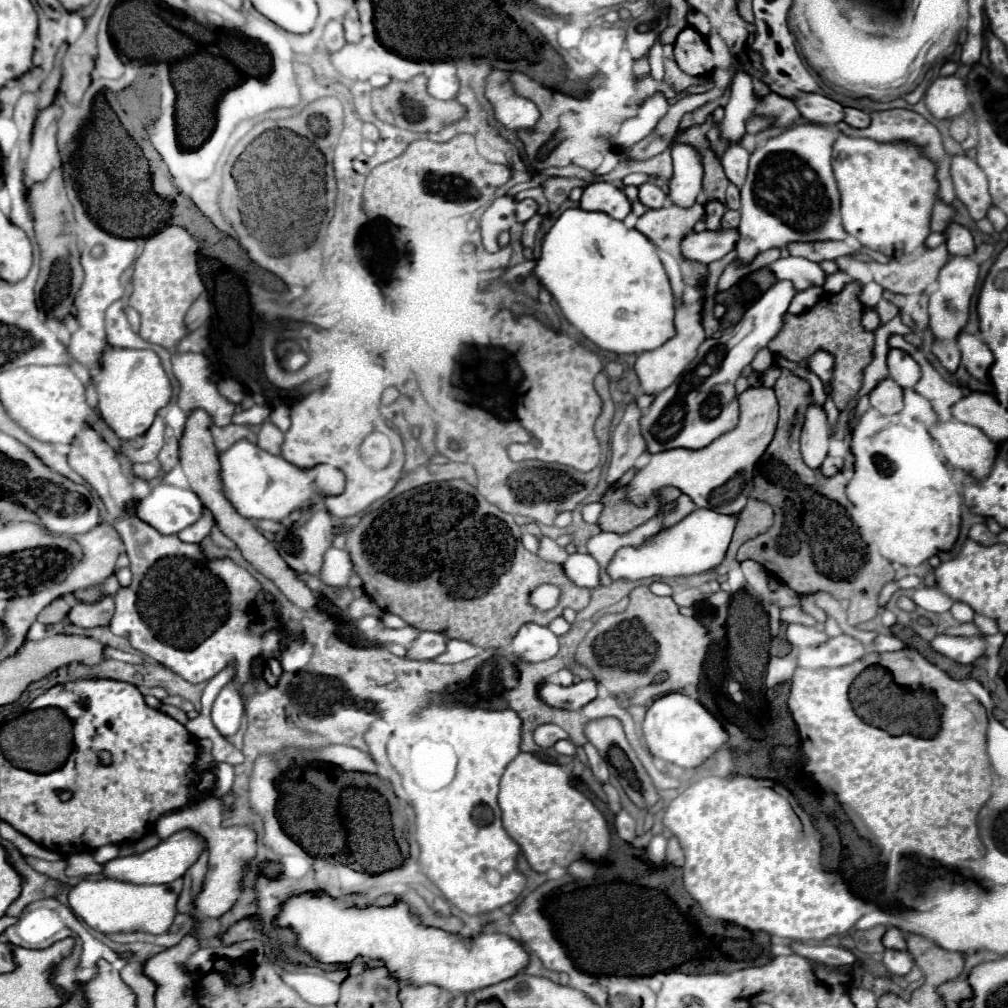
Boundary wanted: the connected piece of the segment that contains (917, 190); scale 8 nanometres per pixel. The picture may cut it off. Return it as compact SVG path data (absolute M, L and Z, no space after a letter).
M839 134L833 144L831 164L841 194L841 218L847 234L855 236L863 246L879 250L887 256L895 256L897 252L907 254L923 246L925 238L931 232L929 220L931 220L931 206L937 200L937 180L935 180L935 164L929 162L919 152L919 148L905 146L903 142L877 144L871 138L853 138Z

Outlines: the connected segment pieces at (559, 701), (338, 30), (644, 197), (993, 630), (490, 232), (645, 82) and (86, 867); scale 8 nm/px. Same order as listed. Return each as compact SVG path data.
M581 680L581 682L571 684L567 688L547 682L539 688L539 698L555 708L579 710L587 702L597 698L597 682L595 680Z
M333 20L327 24L325 28L325 34L323 34L323 40L325 40L325 46L329 50L341 50L345 46L345 38L343 38L343 26Z
M645 182L639 186L639 200L645 208L651 208L651 210L657 210L663 206L663 200L665 200L665 192L655 186L653 182Z
M975 614L973 624L975 624L983 634L997 634L997 632L999 632L997 622L991 620L991 618L987 618L987 616L981 616L981 614Z
M503 196L503 198L497 198L485 210L485 214L479 222L479 228L481 228L481 236L483 236L483 248L487 252L499 250L495 240L497 240L499 232L509 230L511 224L515 222L515 208L517 208L517 202L511 196Z
M643 76L641 82L639 82L639 88L641 88L641 94L665 94L665 98L669 98L669 94L675 94L665 82L659 82L655 80L653 76Z
M71 854L67 858L67 876L89 876L89 874L101 874L103 866L99 866L93 860L93 854Z

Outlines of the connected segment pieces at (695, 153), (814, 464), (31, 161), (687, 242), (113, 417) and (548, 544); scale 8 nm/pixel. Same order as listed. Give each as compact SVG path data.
M673 142L671 144L671 156L673 156L673 178L669 182L669 198L677 206L691 206L699 192L701 192L701 180L703 180L703 156L699 150L685 142Z
M809 406L807 410L807 420L801 432L801 454L807 466L813 470L821 468L823 460L827 458L827 448L829 448L829 424L823 408L819 406Z
M51 104L39 114L39 120L33 130L27 168L25 168L25 178L29 182L43 182L51 174L51 170L55 170L55 166L61 164L57 140L55 140L59 116L61 116L61 108L57 104Z
M703 230L703 232L691 232L687 238L683 238L681 248L683 256L689 260L697 260L703 264L721 260L725 254L729 254L739 240L737 230Z
M107 348L101 358L99 374L95 376L95 390L101 418L121 440L135 440L143 436L149 430L157 410L171 400L169 378L153 350Z
M545 538L543 542L541 542L541 550L539 550L539 556L543 558L543 560L547 560L547 562L555 562L555 564L563 564L565 560L567 560L567 552L565 552L565 548L561 548L561 546L557 546L557 542L555 540L551 540L551 538Z

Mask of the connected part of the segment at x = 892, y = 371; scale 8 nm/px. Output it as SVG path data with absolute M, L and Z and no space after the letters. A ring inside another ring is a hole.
M891 350L887 356L889 364L889 376L901 386L901 388L913 388L915 382L921 378L921 366L903 350Z

